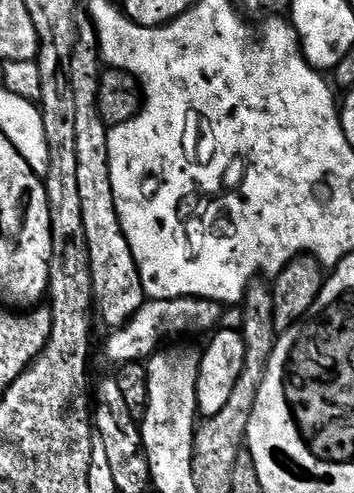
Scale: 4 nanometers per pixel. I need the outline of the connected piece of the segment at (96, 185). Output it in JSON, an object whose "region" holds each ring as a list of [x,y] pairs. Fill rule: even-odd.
{"region":[[[91,21],[79,23],[78,37],[74,56],[70,56],[70,80],[74,88],[74,125],[76,126],[78,151],[78,192],[82,203],[82,224],[86,227],[86,244],[90,252],[90,268],[92,269],[92,287],[94,288],[95,313],[108,328],[119,328],[142,308],[146,300],[142,280],[138,272],[138,264],[134,260],[134,252],[130,252],[130,240],[126,240],[126,232],[122,232],[122,220],[118,220],[118,208],[114,204],[114,184],[110,180],[110,144],[108,143],[108,127],[102,120],[102,112],[98,112],[98,84],[102,73],[102,59],[96,45],[96,30]]]}

